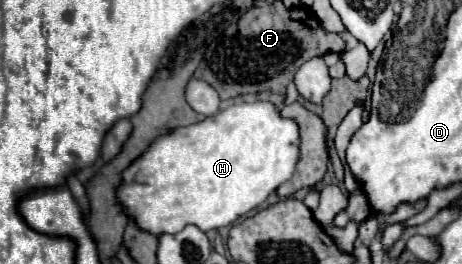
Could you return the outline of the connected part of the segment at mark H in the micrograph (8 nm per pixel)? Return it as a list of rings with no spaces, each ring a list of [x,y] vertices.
[[[241,102],[205,118],[203,122],[175,128],[153,140],[153,144],[145,150],[145,156],[133,160],[133,164],[129,164],[129,168],[121,174],[117,202],[125,216],[137,220],[137,224],[141,224],[145,232],[153,232],[153,236],[177,234],[189,224],[201,228],[203,232],[217,230],[233,224],[237,216],[247,214],[265,202],[279,184],[293,176],[297,158],[299,130],[295,120],[281,118],[269,102]]]

